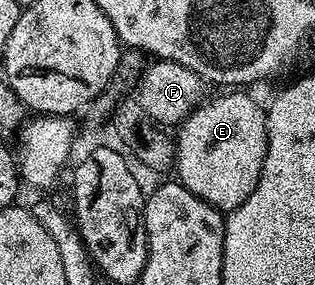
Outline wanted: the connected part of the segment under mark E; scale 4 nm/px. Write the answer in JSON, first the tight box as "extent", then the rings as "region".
{"extent":[174,92,267,212],"region":[[[247,92],[208,97],[178,127],[174,173],[184,188],[220,212],[230,212],[257,188],[267,151],[267,111]]]}

